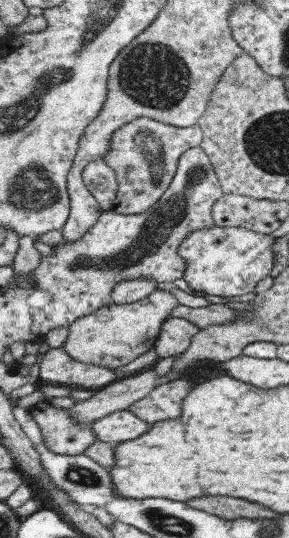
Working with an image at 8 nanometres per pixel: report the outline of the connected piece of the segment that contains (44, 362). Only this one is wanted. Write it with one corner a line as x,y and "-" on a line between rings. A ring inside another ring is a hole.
62,347
49,348
43,359
38,362
38,378
69,388
100,390
115,381
152,368
160,359
157,358
153,364
145,366
142,370
120,372
112,368
79,362
71,358

